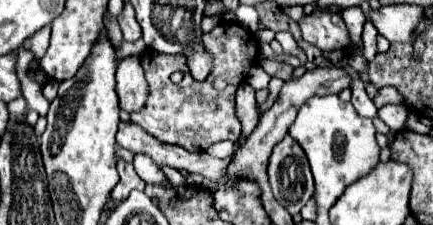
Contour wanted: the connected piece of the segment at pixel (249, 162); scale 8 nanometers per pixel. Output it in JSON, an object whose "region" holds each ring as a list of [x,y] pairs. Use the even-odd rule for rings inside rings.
{"region":[[[316,66],[314,70],[306,70],[304,76],[300,78],[294,78],[294,80],[288,80],[284,82],[276,102],[272,104],[270,110],[266,110],[262,116],[260,116],[260,122],[256,126],[256,130],[246,138],[246,142],[236,150],[230,166],[228,166],[228,180],[234,182],[238,178],[248,178],[248,180],[256,180],[262,188],[262,192],[270,190],[270,184],[268,184],[268,176],[266,176],[266,166],[268,166],[268,158],[270,158],[270,152],[274,148],[274,144],[278,144],[290,124],[294,122],[296,118],[296,112],[298,108],[312,96],[326,96],[326,94],[340,94],[342,90],[350,88],[352,86],[352,78],[346,74],[346,70],[342,66]]]}

